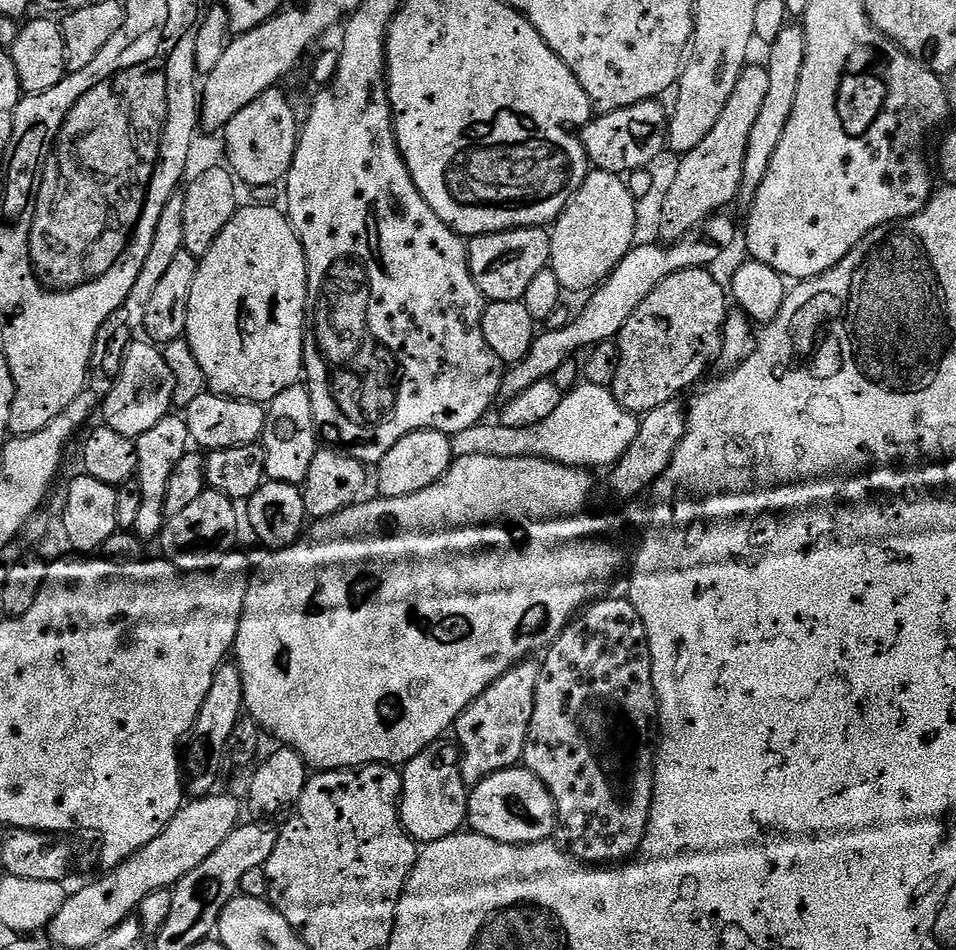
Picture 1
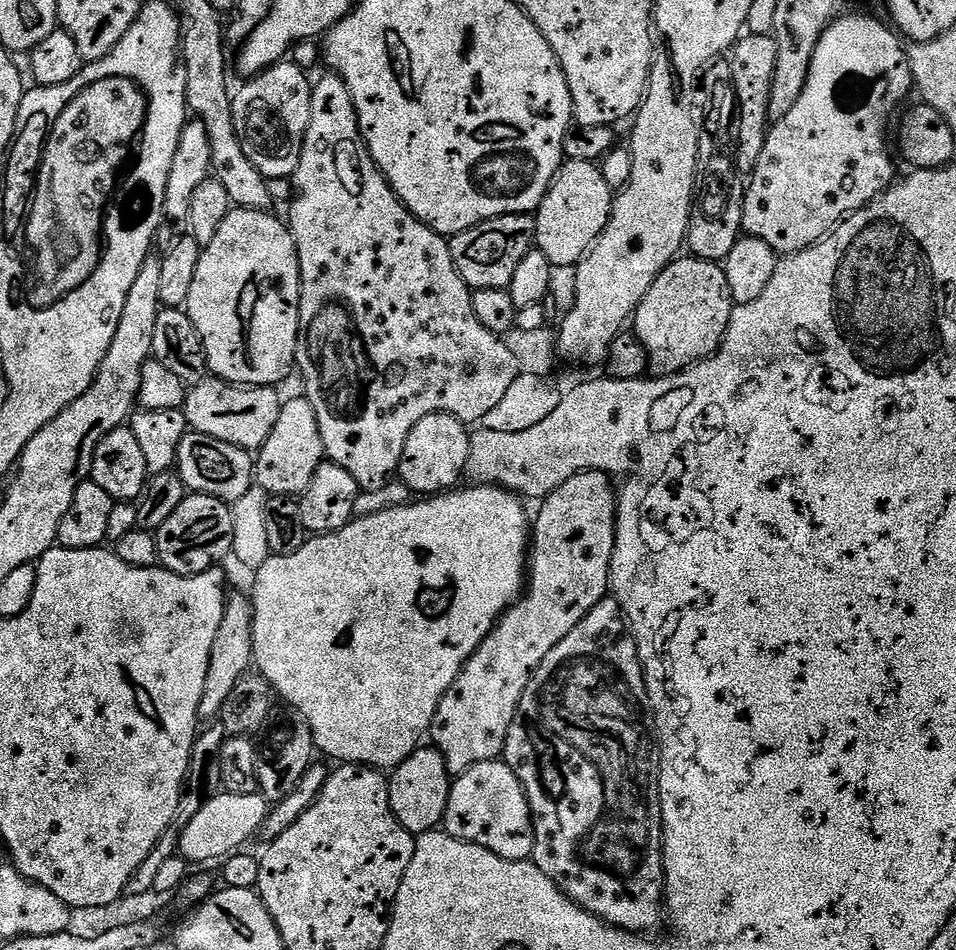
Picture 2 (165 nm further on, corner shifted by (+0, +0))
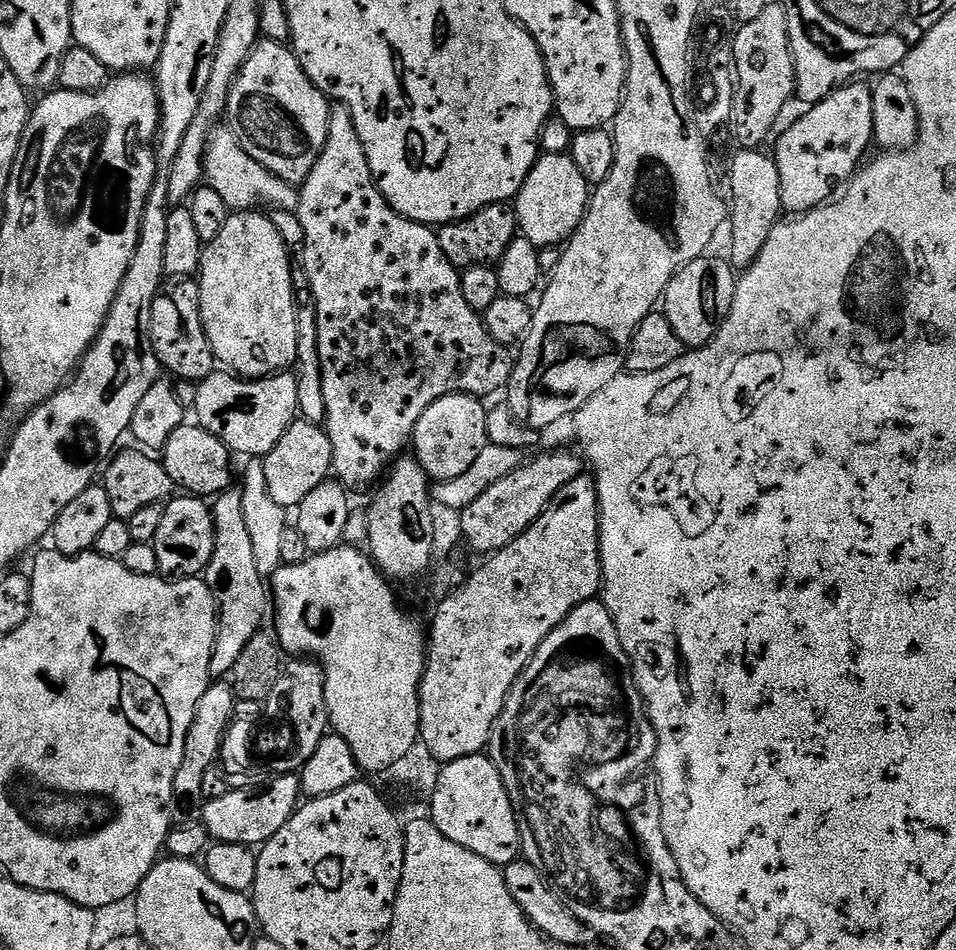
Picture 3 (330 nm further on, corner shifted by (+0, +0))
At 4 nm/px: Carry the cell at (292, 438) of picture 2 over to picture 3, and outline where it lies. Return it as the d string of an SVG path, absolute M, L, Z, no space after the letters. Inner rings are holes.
M297 418L286 434L278 438L278 446L270 450L262 460L265 474L265 490L268 497L282 509L299 508L302 498L314 490L332 472L332 443L327 431L319 423Z

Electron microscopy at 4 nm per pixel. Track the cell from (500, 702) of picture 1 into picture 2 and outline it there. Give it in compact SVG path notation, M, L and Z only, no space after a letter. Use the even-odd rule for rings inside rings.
M585 470L559 481L539 505L540 513L534 516L530 528L530 551L526 569L526 587L519 600L500 617L494 630L474 650L464 669L454 678L454 686L446 690L434 722L430 740L441 752L449 772L459 774L475 764L497 759L506 746L506 734L514 722L514 714L526 694L526 686L536 668L609 595L612 579L612 555L616 545L617 489L612 488L613 477L606 472Z

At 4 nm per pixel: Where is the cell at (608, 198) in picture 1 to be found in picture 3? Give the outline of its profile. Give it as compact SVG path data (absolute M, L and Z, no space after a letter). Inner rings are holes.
M541 155L514 201L519 235L534 242L534 246L541 250L552 248L555 244L563 245L572 239L584 220L589 199L590 185L586 178L582 178L578 166L574 166L571 155Z

